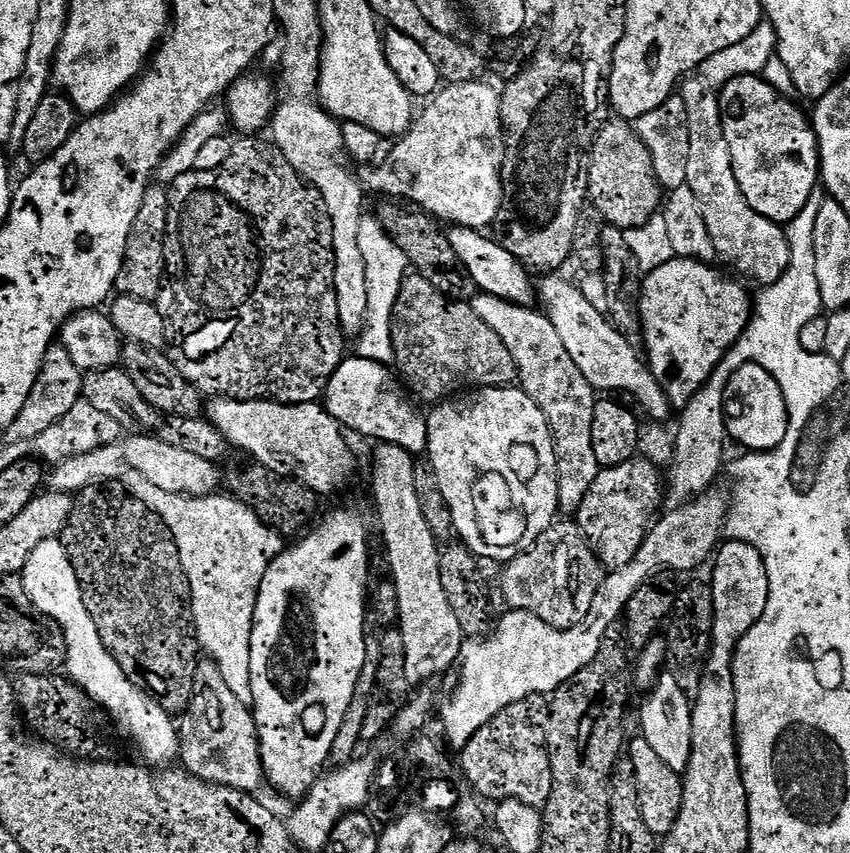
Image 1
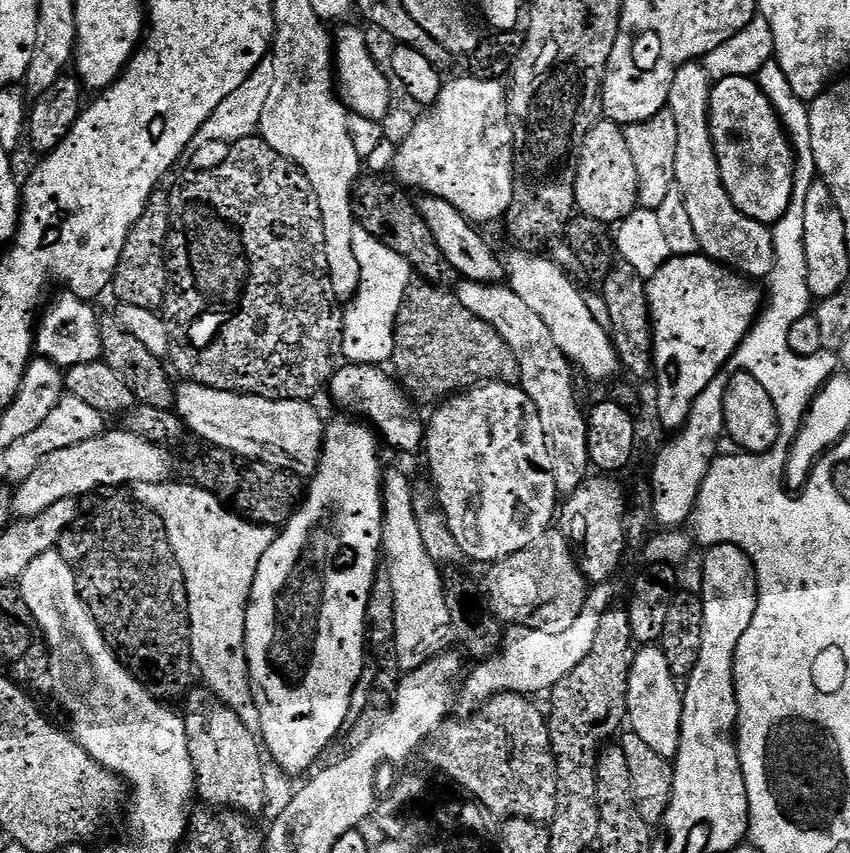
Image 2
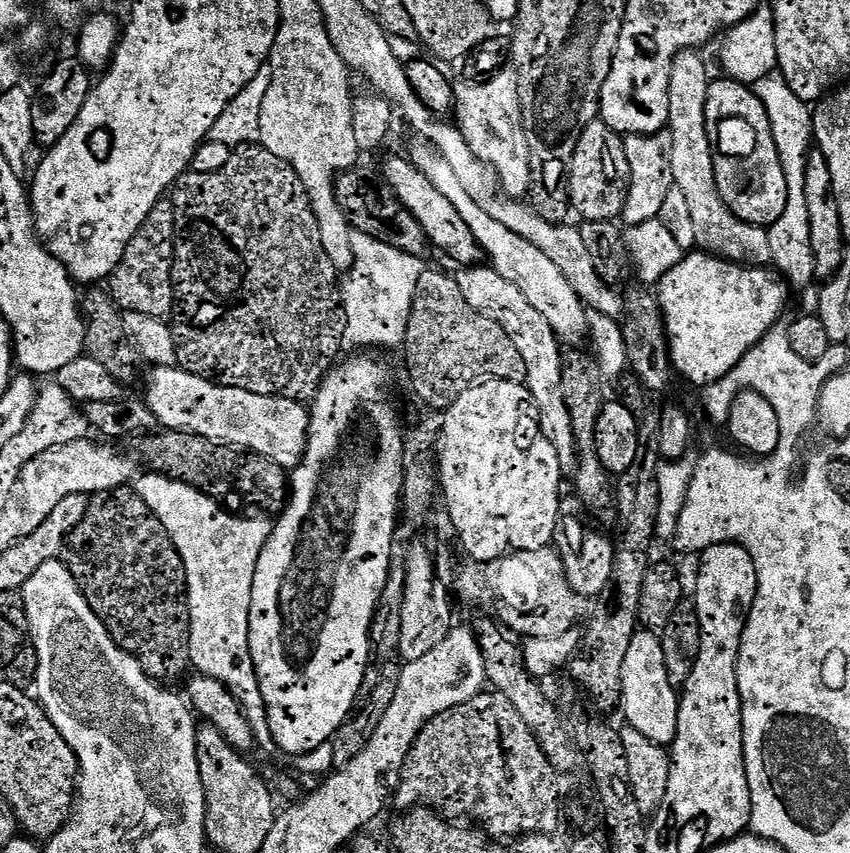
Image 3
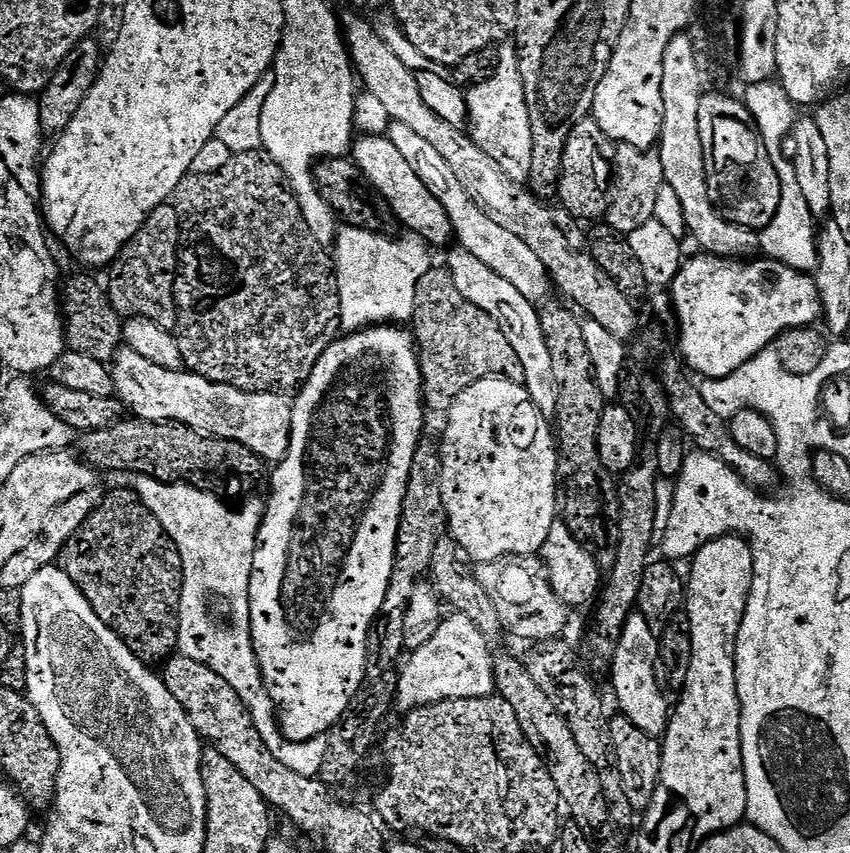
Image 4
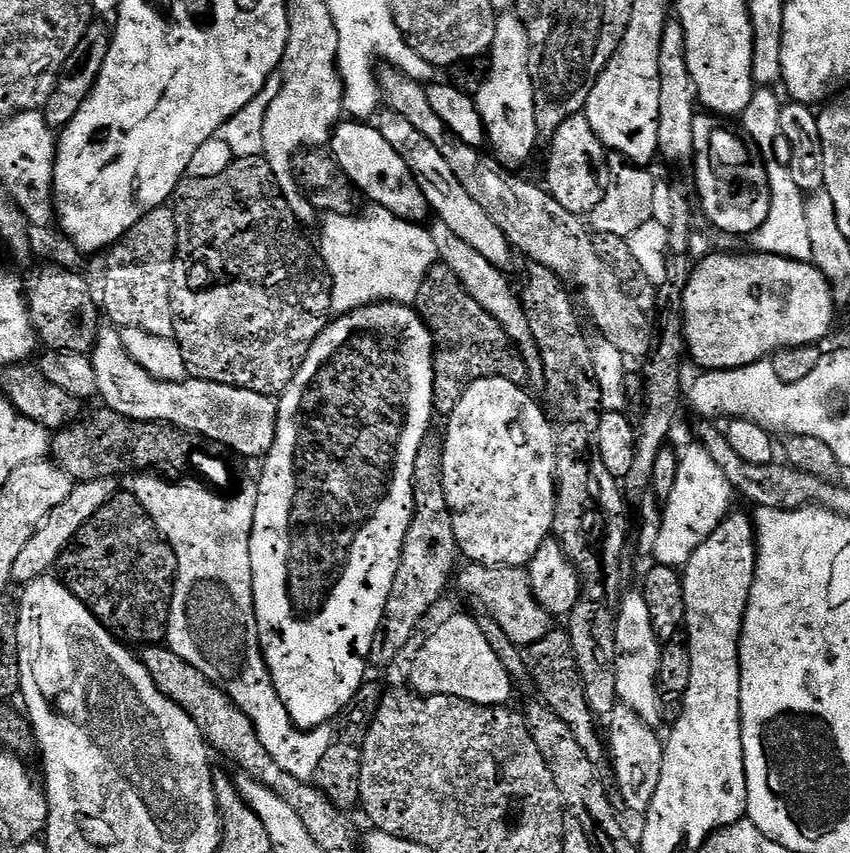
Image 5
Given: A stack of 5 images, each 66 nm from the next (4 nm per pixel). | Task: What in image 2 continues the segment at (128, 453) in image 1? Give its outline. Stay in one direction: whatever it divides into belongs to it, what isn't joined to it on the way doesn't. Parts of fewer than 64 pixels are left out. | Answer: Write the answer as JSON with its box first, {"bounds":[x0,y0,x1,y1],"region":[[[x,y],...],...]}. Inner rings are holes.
{"bounds":[13,430,173,518],"region":[[[106,430],[89,441],[58,449],[56,453],[45,457],[34,472],[15,489],[13,513],[20,518],[31,518],[54,506],[54,502],[81,498],[80,496],[84,495],[87,497],[97,489],[116,490],[121,486],[134,484],[169,483],[173,479],[171,454],[173,453],[167,447],[152,444],[138,434],[123,430]]]}

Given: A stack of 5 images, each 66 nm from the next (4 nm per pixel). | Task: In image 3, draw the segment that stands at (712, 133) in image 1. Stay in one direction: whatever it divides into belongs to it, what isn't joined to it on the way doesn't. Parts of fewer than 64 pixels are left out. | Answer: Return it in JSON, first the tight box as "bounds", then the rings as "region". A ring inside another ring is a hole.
{"bounds":[666,50,772,268],"region":[[[696,50],[680,52],[670,70],[666,128],[672,134],[672,178],[690,206],[697,249],[707,252],[709,256],[719,256],[721,260],[731,260],[734,264],[749,268],[768,266],[772,264],[768,229],[742,222],[742,218],[733,214],[718,194],[712,147],[706,134],[710,75],[708,64],[700,55]]]}

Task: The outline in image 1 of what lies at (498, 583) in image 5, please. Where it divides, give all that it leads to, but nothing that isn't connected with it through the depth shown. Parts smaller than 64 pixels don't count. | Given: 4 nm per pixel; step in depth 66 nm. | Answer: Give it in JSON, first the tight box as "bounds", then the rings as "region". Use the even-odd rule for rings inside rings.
{"bounds":[500,518,606,628],"region":[[[568,518],[562,520],[551,524],[522,555],[515,556],[503,565],[504,573],[500,576],[500,592],[504,595],[509,609],[534,614],[542,618],[542,622],[555,628],[572,628],[580,624],[582,618],[586,618],[586,614],[590,614],[590,602],[594,602],[596,588],[604,581],[606,569],[600,563],[600,559],[592,553],[592,547],[584,539],[584,533],[581,532],[579,524]]]}

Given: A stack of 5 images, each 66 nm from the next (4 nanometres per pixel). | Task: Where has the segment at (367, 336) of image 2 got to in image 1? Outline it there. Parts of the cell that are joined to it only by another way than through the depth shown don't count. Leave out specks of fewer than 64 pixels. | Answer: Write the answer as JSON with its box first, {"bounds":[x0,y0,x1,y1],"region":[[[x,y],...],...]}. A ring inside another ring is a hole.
{"bounds":[355,214,410,365],"region":[[[366,214],[358,226],[358,246],[362,250],[362,262],[366,262],[366,294],[368,295],[368,318],[358,339],[355,350],[362,359],[371,362],[391,365],[396,359],[392,345],[392,315],[398,302],[398,294],[402,290],[404,277],[410,271],[410,265],[405,254],[387,236],[372,214]]]}

